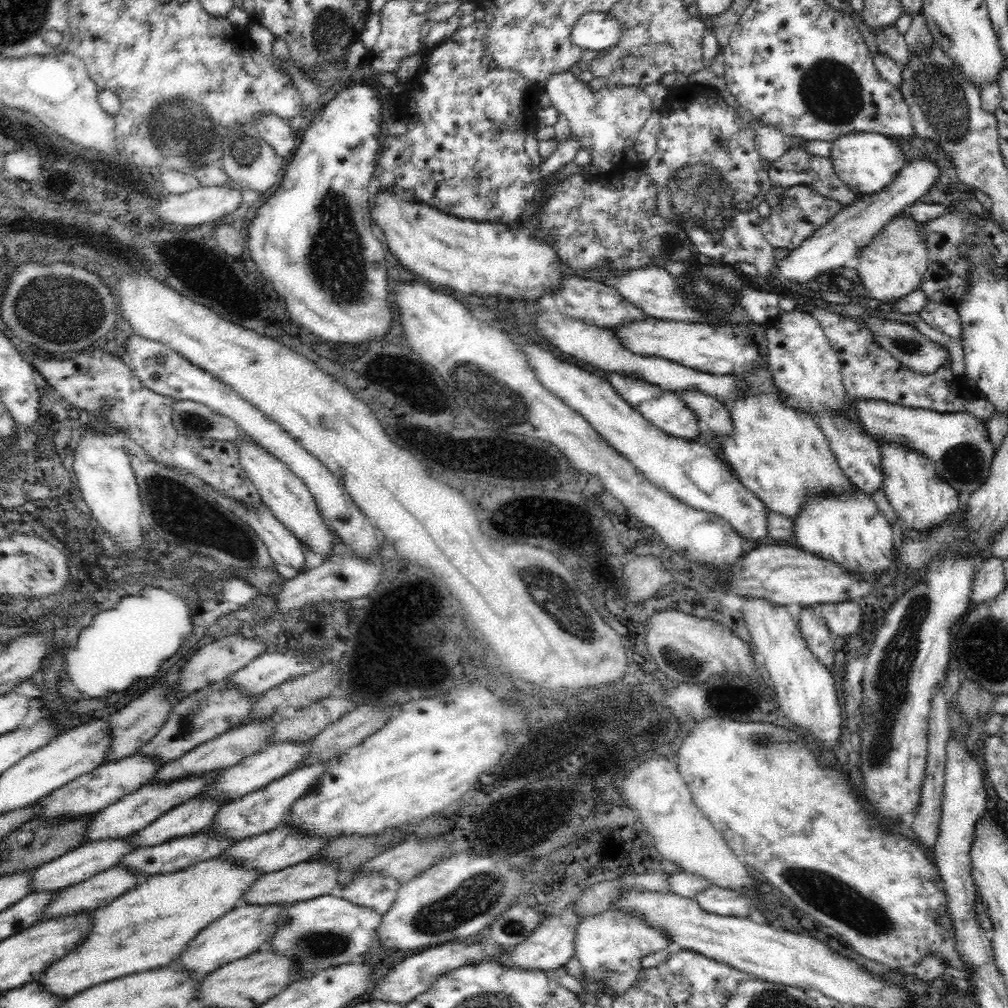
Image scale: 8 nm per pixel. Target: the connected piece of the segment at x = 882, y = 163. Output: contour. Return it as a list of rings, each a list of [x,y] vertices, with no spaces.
[[[852,132],[831,141],[830,163],[836,177],[855,193],[874,194],[886,188],[907,165],[899,146],[891,137],[878,133]]]

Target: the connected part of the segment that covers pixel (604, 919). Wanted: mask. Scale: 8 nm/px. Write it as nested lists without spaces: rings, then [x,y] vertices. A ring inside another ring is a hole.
[[[612,907],[579,922],[575,949],[581,970],[594,980],[599,980],[619,997],[634,984],[641,969],[640,958],[659,950],[674,950],[675,942],[671,942],[671,938],[663,930],[650,926],[641,914],[626,914],[623,910]]]

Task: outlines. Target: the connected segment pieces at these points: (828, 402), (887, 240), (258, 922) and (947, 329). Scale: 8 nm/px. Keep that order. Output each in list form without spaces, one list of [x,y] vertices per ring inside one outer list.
[[[794,309],[790,312],[783,312],[775,321],[767,326],[767,350],[765,351],[765,362],[771,373],[775,385],[785,395],[788,406],[792,406],[800,412],[810,416],[818,425],[820,431],[828,439],[828,448],[836,457],[836,462],[842,473],[852,481],[854,486],[866,494],[872,494],[874,490],[880,490],[882,473],[880,472],[880,449],[878,443],[865,431],[860,419],[851,412],[851,401],[847,397],[841,379],[841,369],[836,351],[828,343],[828,339],[822,333],[820,323],[808,313]]]
[[[903,209],[888,220],[883,230],[868,246],[860,250],[858,259],[853,264],[870,297],[877,298],[882,305],[884,302],[894,302],[918,289],[926,274],[928,259],[923,230],[920,230],[919,224],[912,219],[912,214]]]
[[[240,904],[199,932],[174,965],[191,970],[199,978],[203,978],[228,962],[256,952],[261,944],[268,942],[276,934],[279,925],[277,918],[285,906],[286,904]]]
[[[928,300],[916,314],[928,326],[942,331],[946,336],[960,338],[960,317],[954,307]]]

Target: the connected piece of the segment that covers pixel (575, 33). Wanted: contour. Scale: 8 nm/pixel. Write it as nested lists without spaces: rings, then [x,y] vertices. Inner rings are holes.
[[[603,12],[582,14],[570,30],[570,39],[579,50],[604,50],[616,38],[620,38],[620,23]]]

